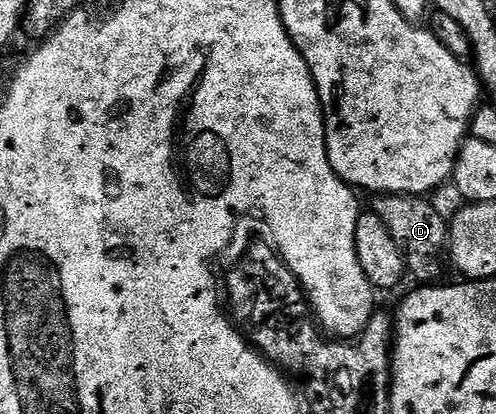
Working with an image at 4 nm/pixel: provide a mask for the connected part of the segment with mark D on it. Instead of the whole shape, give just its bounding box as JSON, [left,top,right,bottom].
[372,194,449,284]

